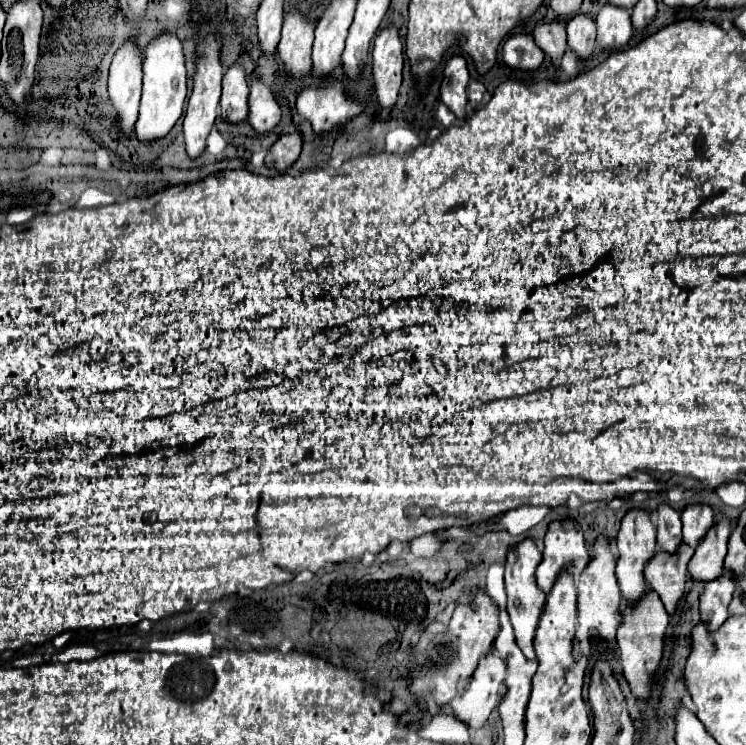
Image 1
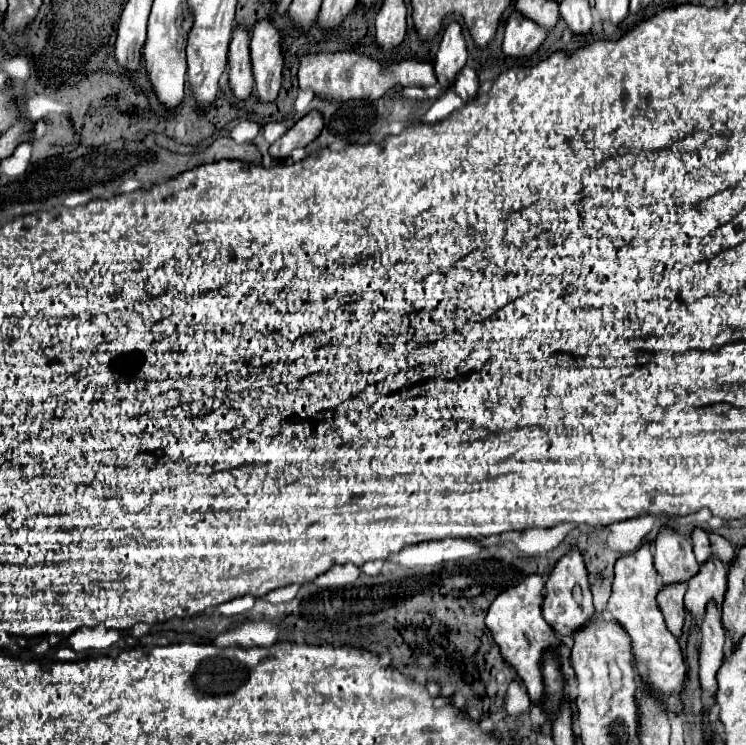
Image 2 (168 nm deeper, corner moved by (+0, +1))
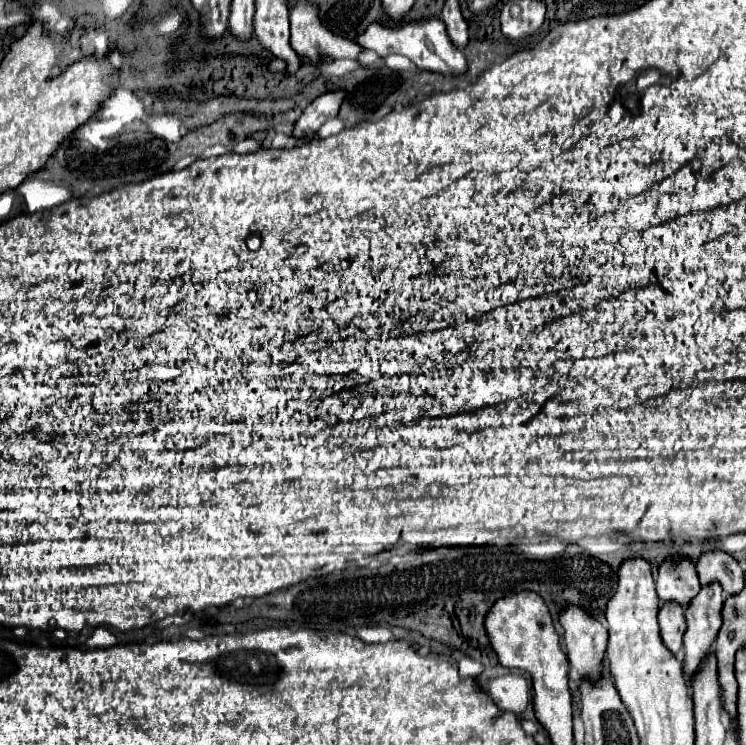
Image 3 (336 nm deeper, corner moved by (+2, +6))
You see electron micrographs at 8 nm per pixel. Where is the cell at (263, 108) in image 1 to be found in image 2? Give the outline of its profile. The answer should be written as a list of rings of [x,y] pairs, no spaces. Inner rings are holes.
[[[267,20],[257,22],[251,30],[251,62],[259,100],[275,102],[281,88],[283,54],[279,46],[279,32]]]

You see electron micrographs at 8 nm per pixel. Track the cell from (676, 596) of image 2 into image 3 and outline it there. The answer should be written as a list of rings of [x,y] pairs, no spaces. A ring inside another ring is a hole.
[[[665,603],[657,615],[659,619],[659,635],[665,647],[677,655],[683,647],[683,633],[685,633],[685,615],[683,607],[675,603]]]

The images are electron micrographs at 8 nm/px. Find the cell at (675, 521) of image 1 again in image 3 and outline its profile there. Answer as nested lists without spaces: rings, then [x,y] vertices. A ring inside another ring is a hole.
[[[681,557],[679,561],[665,561],[659,567],[657,595],[661,601],[687,607],[691,599],[699,593],[699,589],[701,585],[693,561]]]

